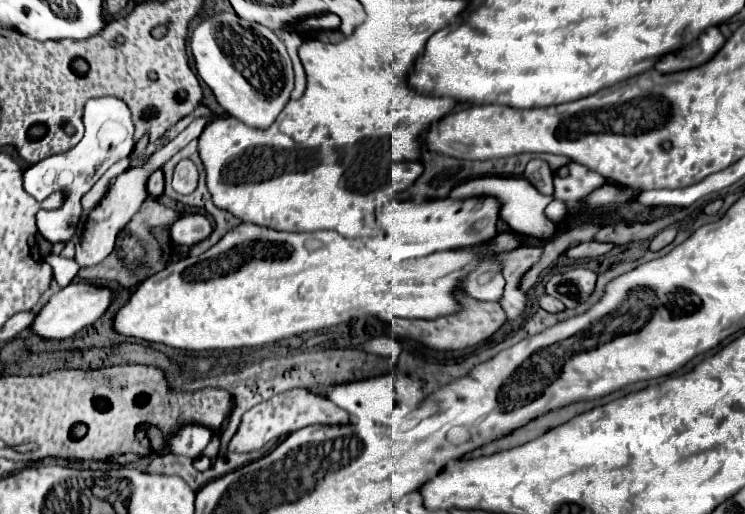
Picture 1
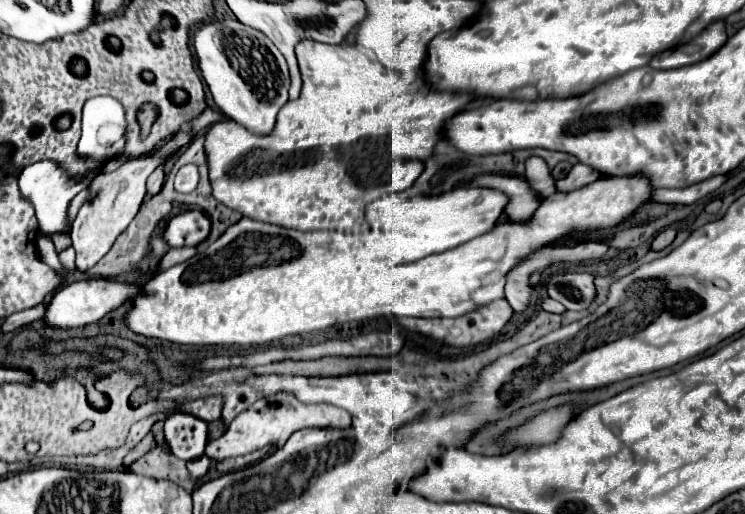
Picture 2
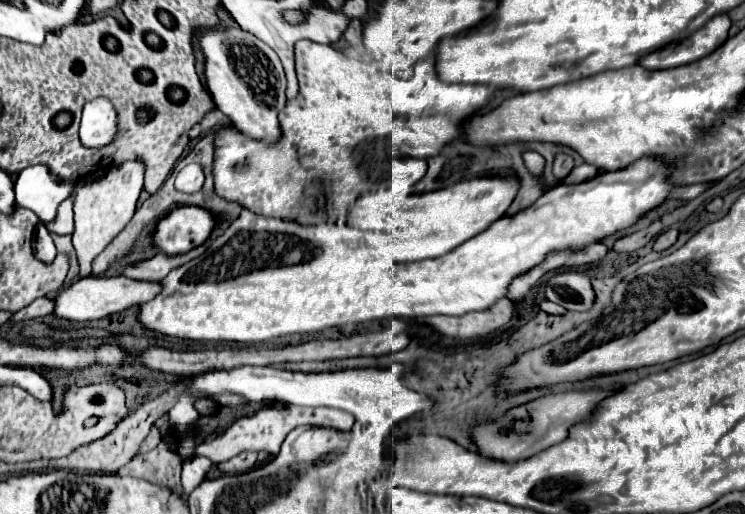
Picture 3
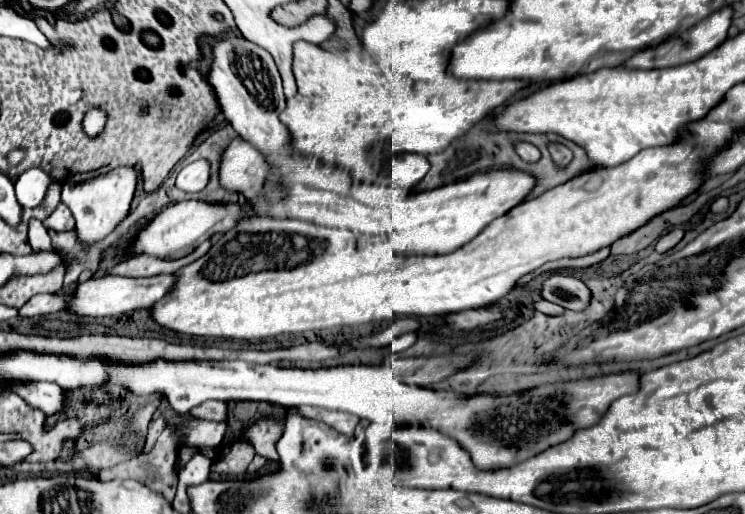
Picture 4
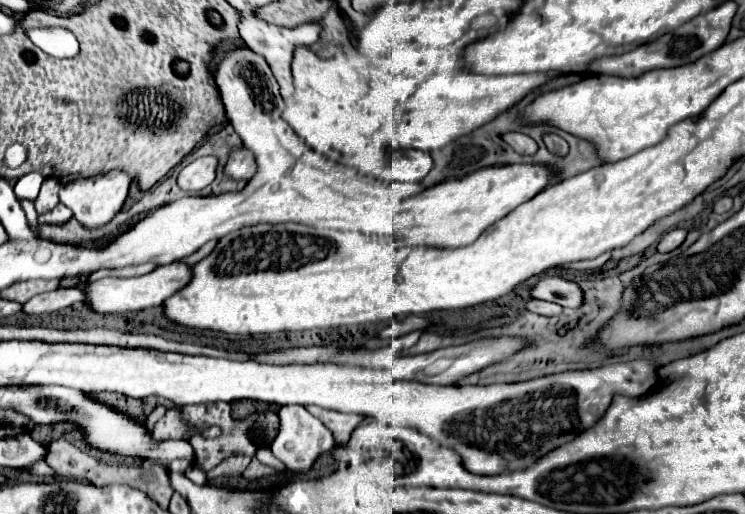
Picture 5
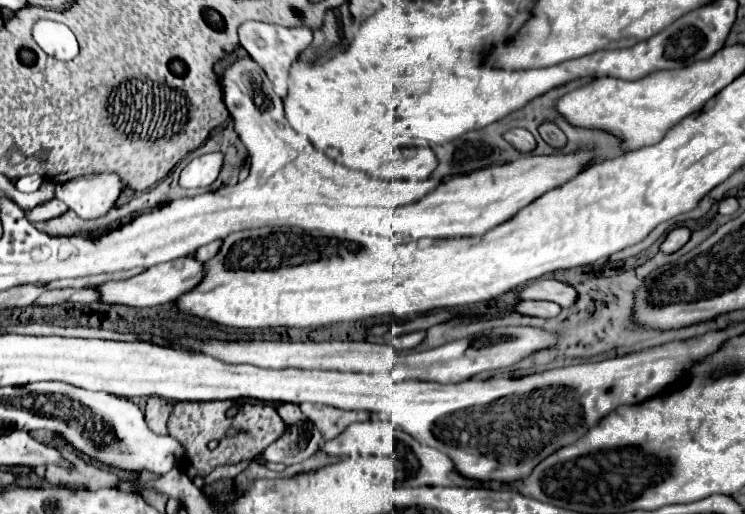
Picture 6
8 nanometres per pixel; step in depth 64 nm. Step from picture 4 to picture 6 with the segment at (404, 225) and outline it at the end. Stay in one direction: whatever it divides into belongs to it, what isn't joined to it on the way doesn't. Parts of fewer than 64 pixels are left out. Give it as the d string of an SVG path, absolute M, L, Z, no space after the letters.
M576 152L576 154L554 154L554 156L524 156L516 162L498 164L474 170L466 176L454 176L450 180L440 182L432 192L428 192L422 200L406 204L402 208L394 210L394 216L386 222L388 236L396 242L412 242L420 238L468 238L468 236L480 236L494 228L496 224L502 224L504 220L512 218L520 208L534 202L544 192L558 188L572 176L580 172L580 168L592 158L590 152Z

